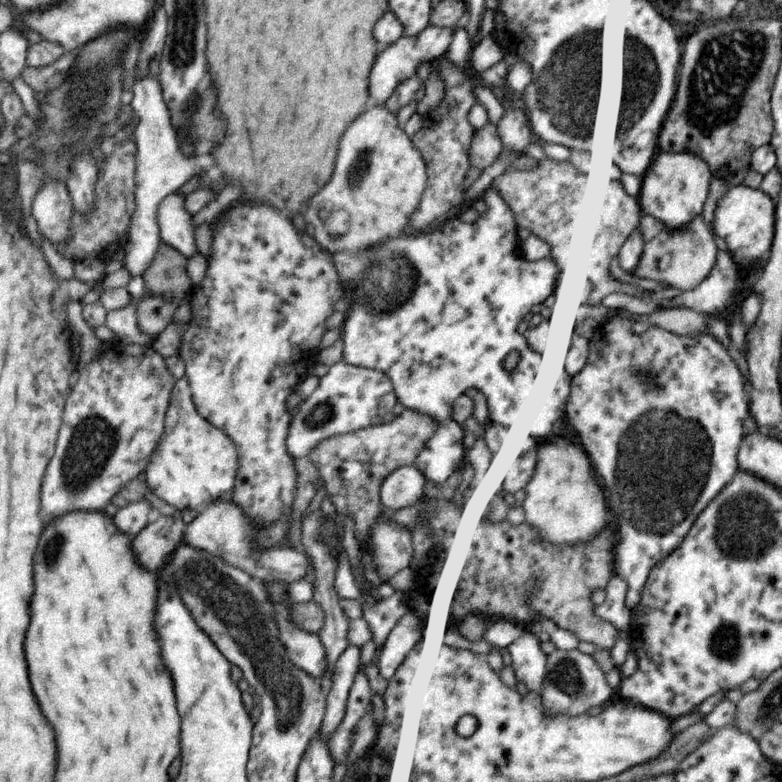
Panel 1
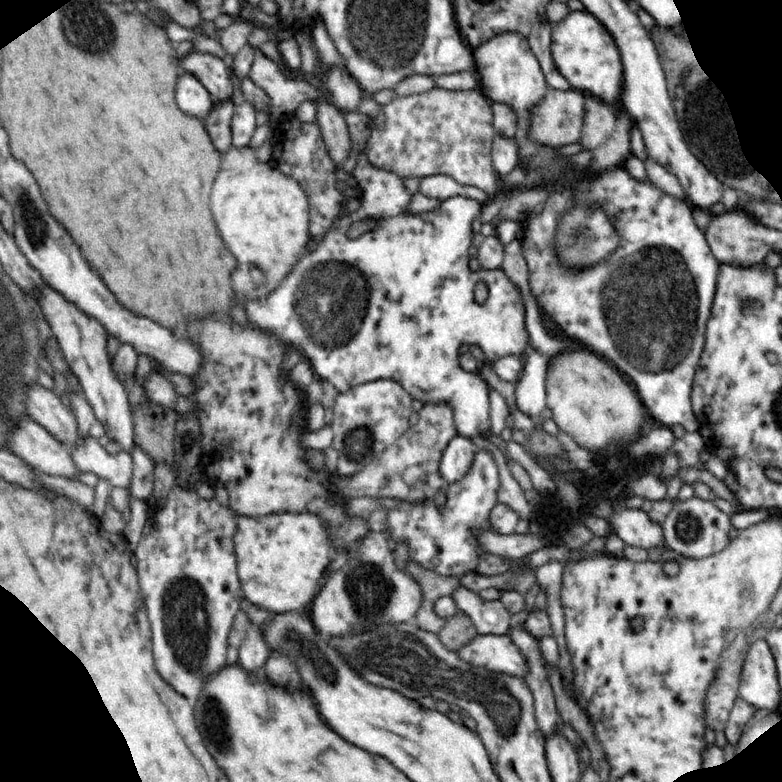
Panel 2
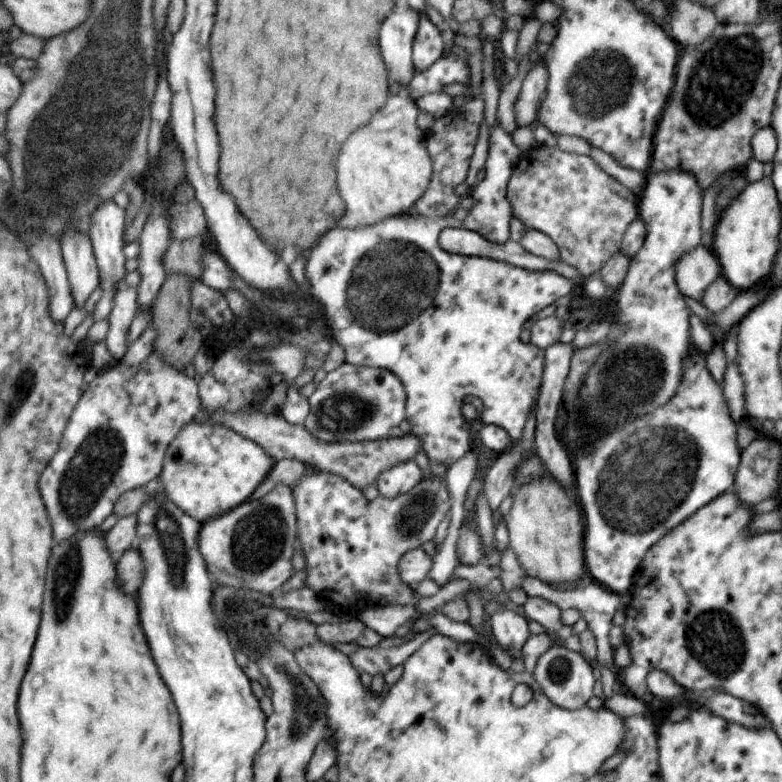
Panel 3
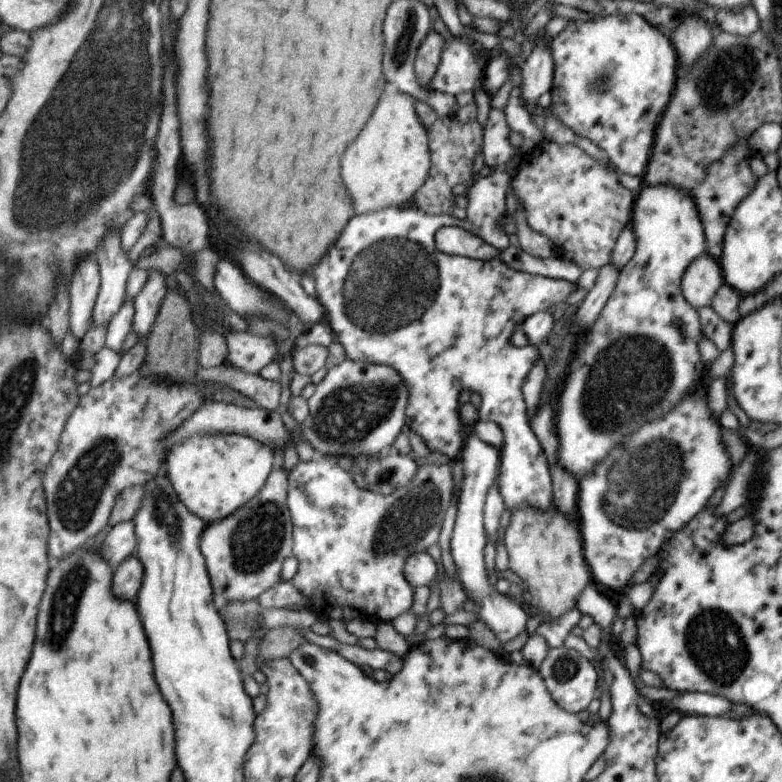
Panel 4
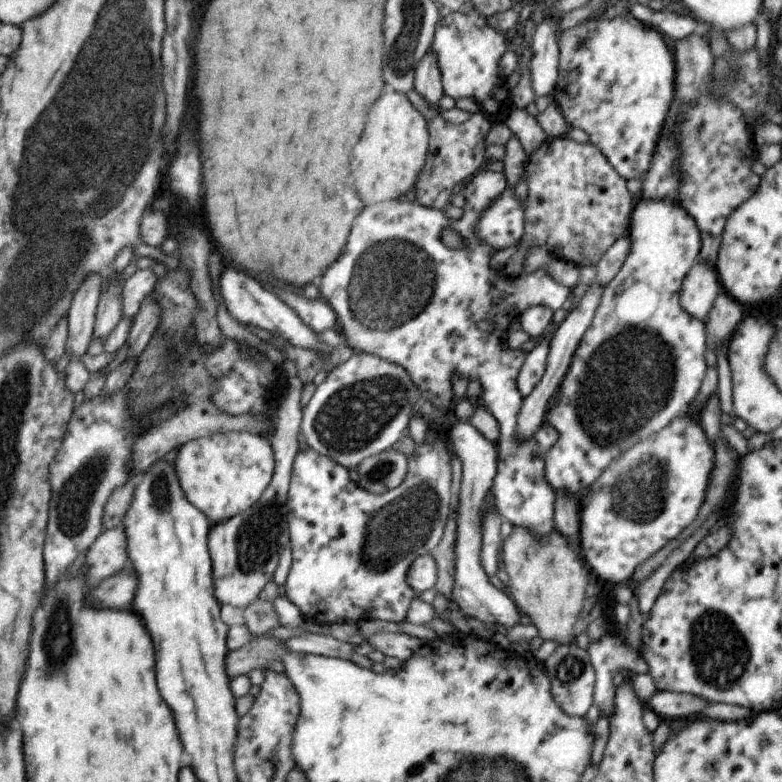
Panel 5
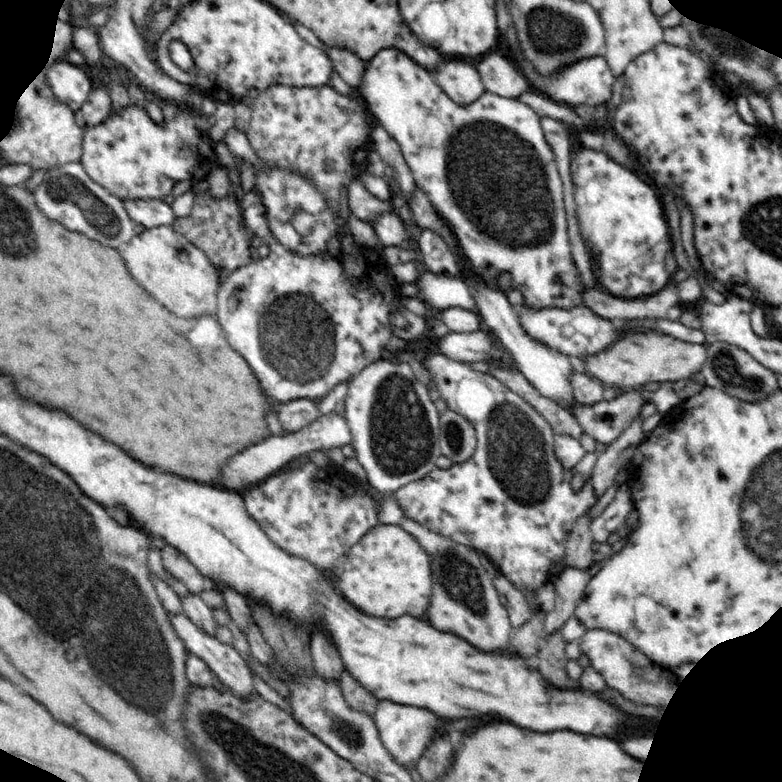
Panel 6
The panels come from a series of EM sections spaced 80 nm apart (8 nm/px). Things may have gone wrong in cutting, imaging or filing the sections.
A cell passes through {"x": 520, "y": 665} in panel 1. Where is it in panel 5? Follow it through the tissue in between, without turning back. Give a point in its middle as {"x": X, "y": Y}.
{"x": 478, "y": 599}

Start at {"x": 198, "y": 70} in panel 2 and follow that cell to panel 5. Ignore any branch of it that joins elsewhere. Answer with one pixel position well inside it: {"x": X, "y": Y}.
{"x": 429, "y": 82}

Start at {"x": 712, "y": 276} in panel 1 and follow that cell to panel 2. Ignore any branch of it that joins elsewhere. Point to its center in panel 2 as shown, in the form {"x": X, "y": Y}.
{"x": 601, "y": 120}

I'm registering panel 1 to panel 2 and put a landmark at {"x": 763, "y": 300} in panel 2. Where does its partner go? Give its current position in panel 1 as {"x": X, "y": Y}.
{"x": 760, "y": 533}

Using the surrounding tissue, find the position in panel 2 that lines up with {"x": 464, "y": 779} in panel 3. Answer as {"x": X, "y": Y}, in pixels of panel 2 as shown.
{"x": 673, "y": 667}

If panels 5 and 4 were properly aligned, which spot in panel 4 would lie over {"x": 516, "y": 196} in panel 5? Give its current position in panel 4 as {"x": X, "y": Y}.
{"x": 516, "y": 196}

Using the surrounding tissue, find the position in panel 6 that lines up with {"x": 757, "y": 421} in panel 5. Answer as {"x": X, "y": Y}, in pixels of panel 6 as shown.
{"x": 594, "y": 85}

